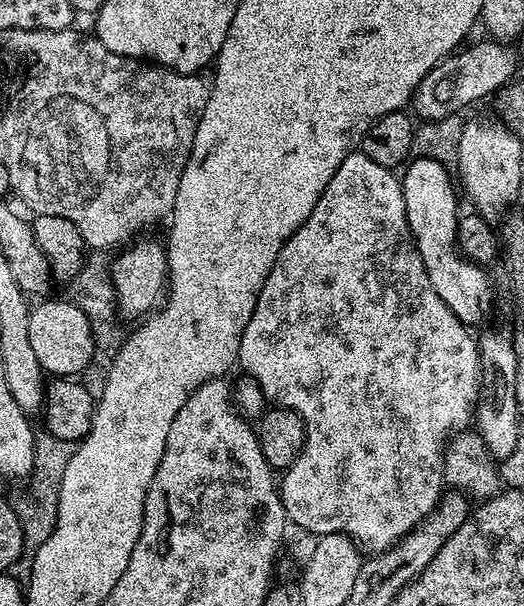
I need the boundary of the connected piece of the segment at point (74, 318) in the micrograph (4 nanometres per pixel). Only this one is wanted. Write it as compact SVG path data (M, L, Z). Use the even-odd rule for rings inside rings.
M43 298L30 309L29 343L37 353L44 373L55 378L78 377L91 364L95 356L95 335L85 310L81 310L70 299L51 300Z

